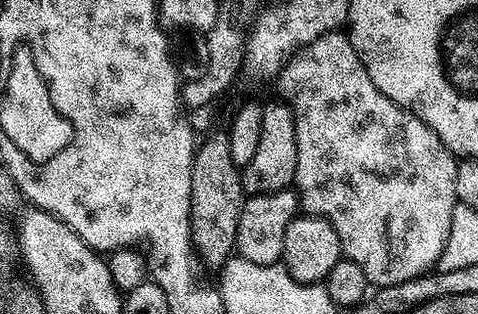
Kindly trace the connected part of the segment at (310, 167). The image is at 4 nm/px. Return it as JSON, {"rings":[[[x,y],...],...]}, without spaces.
{"rings":[[[328,34],[314,43],[308,44],[296,51],[284,63],[282,72],[277,77],[279,88],[283,91],[282,99],[293,101],[295,114],[295,129],[297,130],[297,170],[295,171],[294,187],[301,199],[301,208],[304,213],[313,216],[322,216],[337,230],[341,238],[341,246],[346,259],[357,262],[361,270],[365,270],[368,281],[379,288],[388,288],[397,282],[411,280],[414,276],[422,276],[432,271],[439,263],[439,256],[443,253],[443,247],[447,241],[447,235],[453,222],[453,210],[456,206],[455,191],[457,190],[457,157],[450,152],[437,138],[437,134],[421,118],[402,108],[400,104],[394,104],[377,86],[373,86],[373,78],[365,70],[361,58],[355,53],[355,47],[350,39],[339,37],[339,34]]]}

